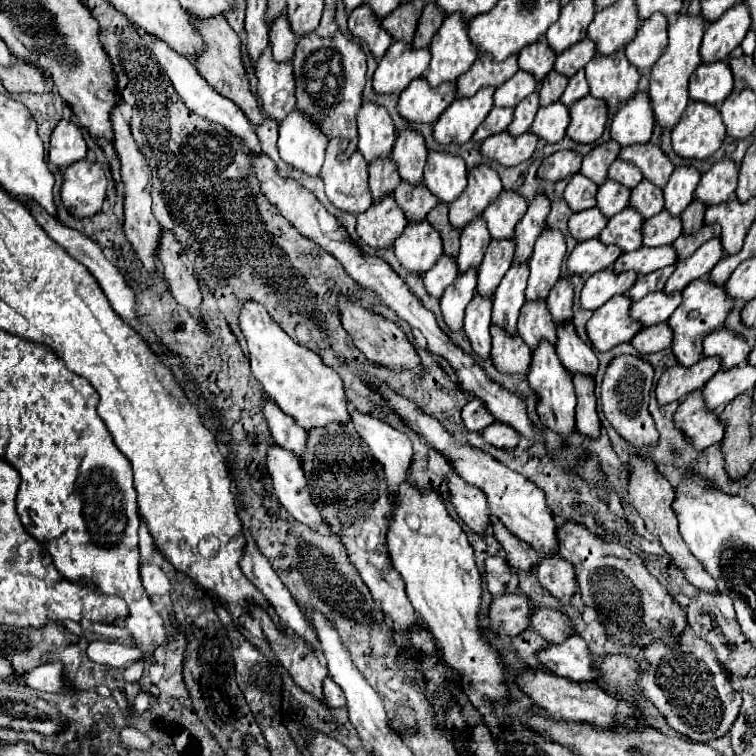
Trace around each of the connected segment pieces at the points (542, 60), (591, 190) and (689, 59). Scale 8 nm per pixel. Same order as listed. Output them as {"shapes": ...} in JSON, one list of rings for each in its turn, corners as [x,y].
{"shapes":[[[[538,40],[532,46],[526,46],[518,54],[518,66],[524,72],[530,72],[538,84],[548,76],[548,72],[554,68],[556,54],[550,50],[550,46],[544,40]]],[[[574,174],[564,190],[564,200],[572,212],[582,212],[596,206],[596,190],[598,186],[588,178],[584,178],[582,174]]],[[[680,14],[676,24],[672,24],[668,28],[668,48],[664,50],[660,60],[652,66],[648,96],[650,96],[654,120],[662,128],[668,128],[668,130],[674,128],[678,124],[684,108],[688,106],[688,78],[700,66],[698,48],[700,48],[702,36],[704,36],[704,28],[706,28],[706,22],[702,16]]]]}

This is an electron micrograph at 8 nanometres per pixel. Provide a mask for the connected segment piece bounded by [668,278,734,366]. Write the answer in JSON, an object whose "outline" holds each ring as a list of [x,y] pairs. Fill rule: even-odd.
{"outline":[[[694,280],[686,286],[682,292],[682,304],[674,310],[670,316],[670,328],[674,332],[672,338],[672,352],[680,366],[692,366],[702,358],[702,340],[706,338],[706,332],[714,332],[714,328],[720,328],[732,310],[734,302],[726,296],[724,286],[714,286],[708,280]]]}

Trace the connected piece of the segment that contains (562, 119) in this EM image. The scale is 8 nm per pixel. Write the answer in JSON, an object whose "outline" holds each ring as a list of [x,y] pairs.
{"outline":[[[556,102],[538,110],[530,132],[534,132],[534,136],[544,140],[546,144],[556,144],[558,140],[564,138],[568,122],[570,122],[568,108],[562,102]]]}

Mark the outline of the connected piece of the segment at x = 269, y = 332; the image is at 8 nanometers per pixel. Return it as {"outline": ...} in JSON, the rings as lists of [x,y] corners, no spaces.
{"outline":[[[242,302],[238,322],[248,344],[252,374],[262,384],[266,396],[272,398],[282,412],[290,414],[304,430],[310,430],[312,426],[328,426],[330,422],[348,422],[350,416],[346,410],[342,380],[320,360],[318,354],[294,342],[258,302]]]}

